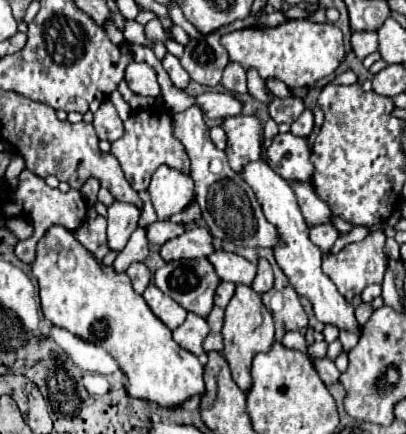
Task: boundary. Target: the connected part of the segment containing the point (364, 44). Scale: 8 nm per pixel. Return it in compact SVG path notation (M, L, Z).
M356 31L352 33L352 51L358 59L368 57L378 49L378 35L374 31Z

